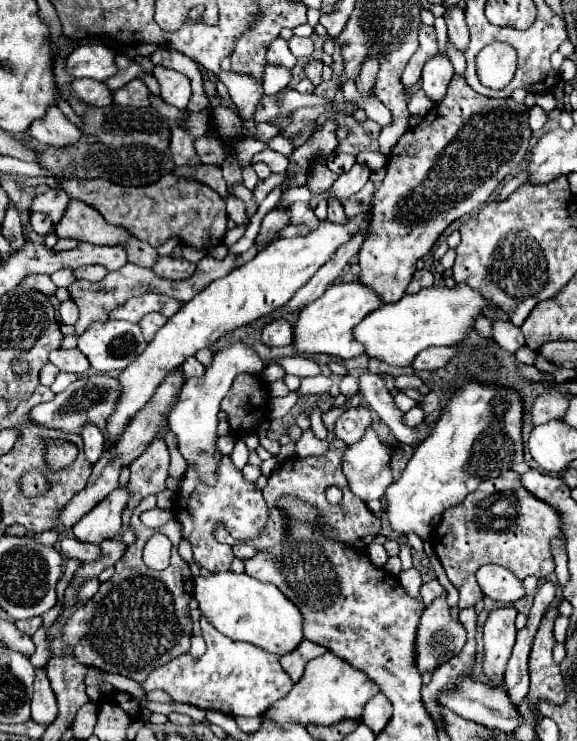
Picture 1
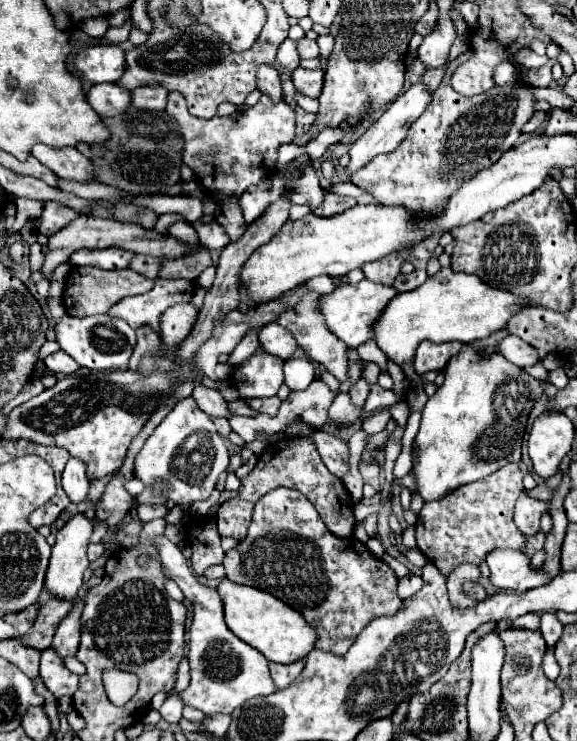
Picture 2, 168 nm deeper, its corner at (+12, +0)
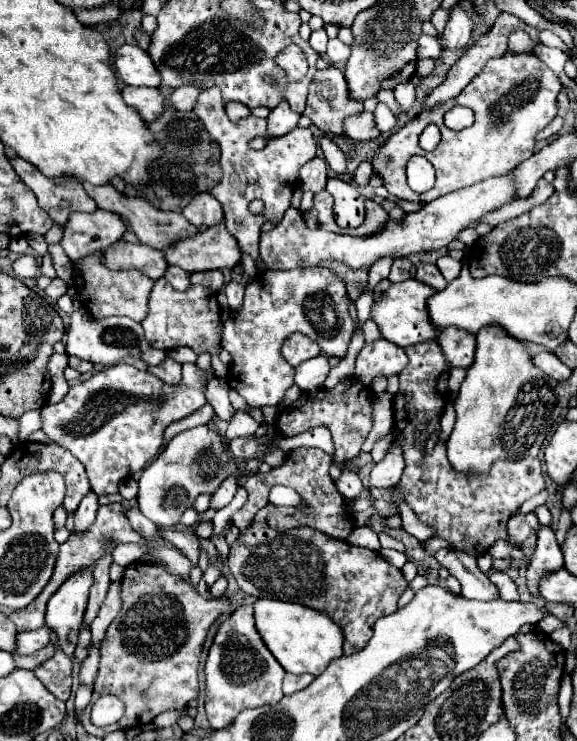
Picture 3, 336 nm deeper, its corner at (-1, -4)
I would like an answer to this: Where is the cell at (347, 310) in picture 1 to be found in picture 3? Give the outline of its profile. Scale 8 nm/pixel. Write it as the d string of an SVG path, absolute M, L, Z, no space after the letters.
M409 278L399 284L391 284L391 288L381 294L379 302L375 302L373 310L371 310L371 318L377 322L381 336L401 348L417 344L417 342L437 340L439 330L431 324L431 318L427 312L427 298L431 294L435 294L435 288L431 288L429 284L423 284L415 278Z

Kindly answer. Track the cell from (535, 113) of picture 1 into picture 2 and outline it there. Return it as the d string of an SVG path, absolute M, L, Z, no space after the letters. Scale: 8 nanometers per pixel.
M534 112L534 116L524 124L522 132L524 132L524 134L534 134L534 132L538 132L538 130L542 128L544 118L546 118L546 112Z

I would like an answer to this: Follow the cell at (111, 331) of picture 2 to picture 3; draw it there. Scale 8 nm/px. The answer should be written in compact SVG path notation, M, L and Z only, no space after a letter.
M77 308L71 314L71 326L67 332L67 354L77 356L81 360L89 360L93 364L103 364L103 366L113 366L129 358L143 360L149 366L159 366L167 358L167 352L155 350L147 344L139 322L127 316L119 316L119 318L113 316L113 318L103 318L103 320L83 320L81 308Z

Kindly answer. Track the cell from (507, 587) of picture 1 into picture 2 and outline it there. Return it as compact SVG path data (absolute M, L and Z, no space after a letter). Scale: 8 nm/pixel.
M494 550L488 554L486 564L490 568L490 582L498 590L514 590L526 592L550 582L542 570L530 568L530 558L516 550Z

